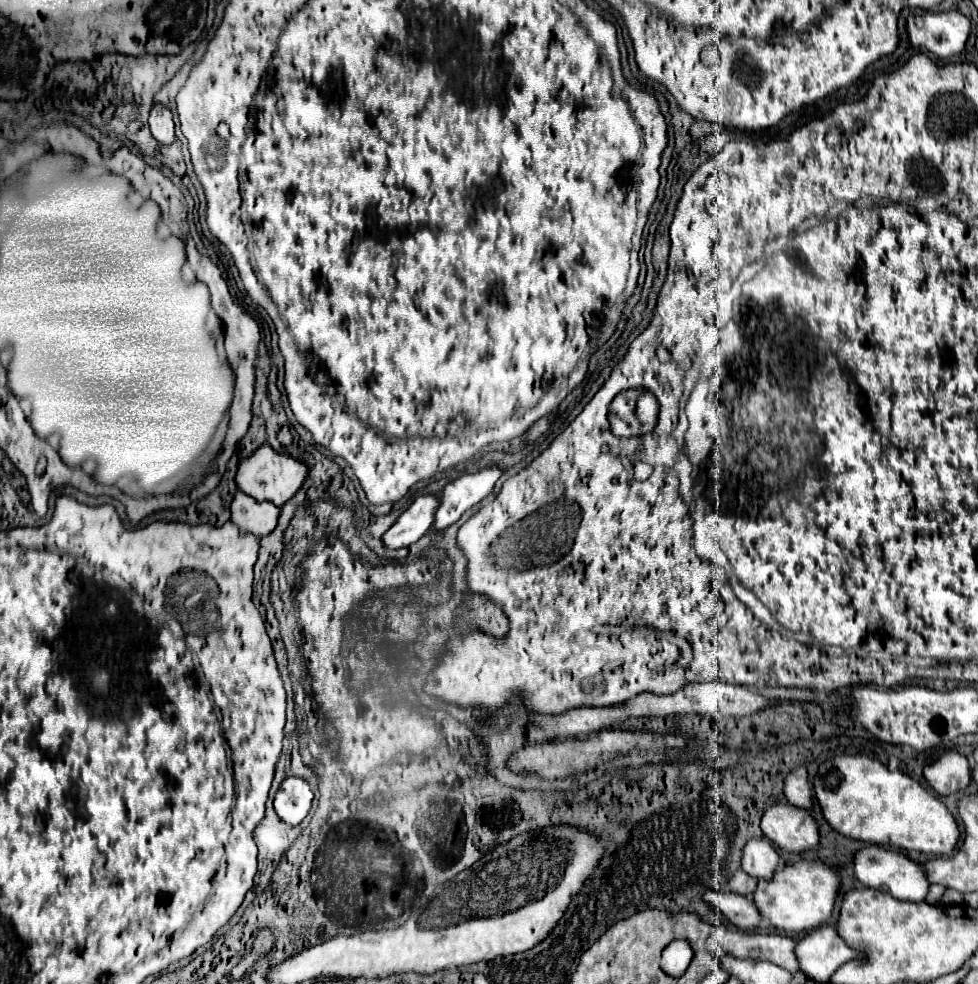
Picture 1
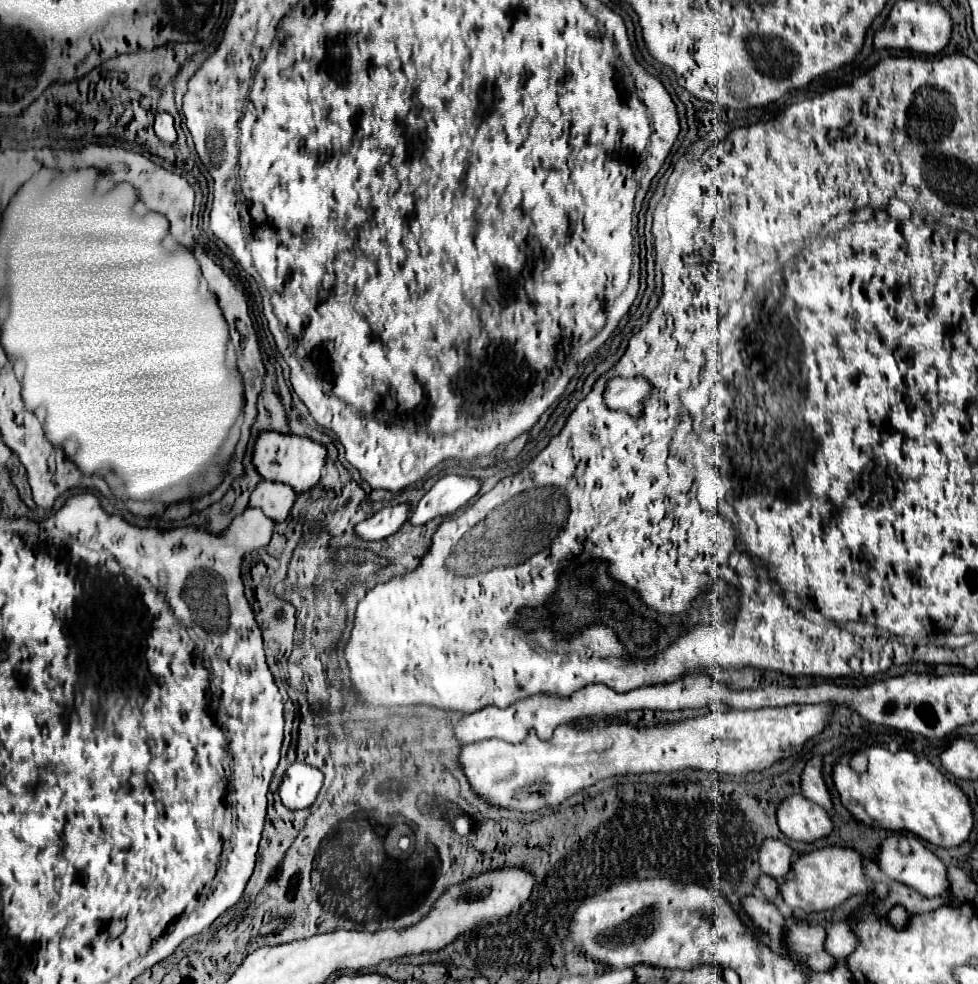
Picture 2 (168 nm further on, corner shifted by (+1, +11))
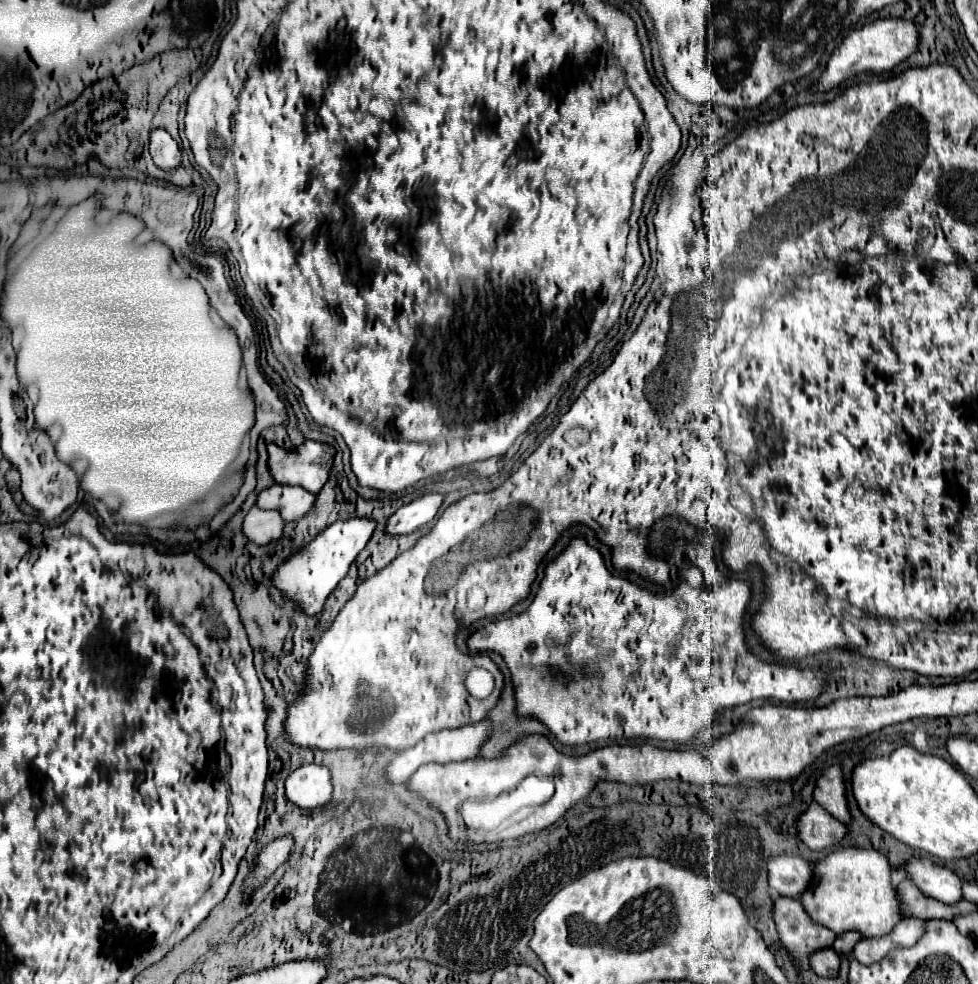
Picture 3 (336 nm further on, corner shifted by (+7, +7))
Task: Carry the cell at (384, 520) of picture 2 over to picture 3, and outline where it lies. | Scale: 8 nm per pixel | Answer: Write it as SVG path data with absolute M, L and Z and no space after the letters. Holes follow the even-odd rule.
M349 518L349 520L333 522L315 540L311 540L309 546L293 554L285 564L277 568L273 576L275 586L283 590L293 602L297 602L307 614L321 612L327 596L337 586L337 582L347 574L355 556L367 546L375 528L377 528L377 522L369 518Z

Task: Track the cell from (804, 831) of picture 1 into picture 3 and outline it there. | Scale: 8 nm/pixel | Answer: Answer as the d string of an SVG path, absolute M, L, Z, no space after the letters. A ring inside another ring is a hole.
M817 802L797 818L797 838L809 850L825 850L847 836L847 824L841 824L829 812L825 812Z

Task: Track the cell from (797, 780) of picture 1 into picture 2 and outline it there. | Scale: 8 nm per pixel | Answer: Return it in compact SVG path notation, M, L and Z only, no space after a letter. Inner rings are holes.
M815 756L807 762L803 776L801 776L801 790L807 800L823 806L827 812L833 810L831 792L827 788L825 778L823 778L823 760L819 756Z

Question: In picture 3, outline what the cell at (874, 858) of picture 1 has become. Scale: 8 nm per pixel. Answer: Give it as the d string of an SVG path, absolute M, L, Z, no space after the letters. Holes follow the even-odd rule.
M911 856L903 864L907 878L929 898L943 904L953 904L961 900L961 880L959 876L925 856Z

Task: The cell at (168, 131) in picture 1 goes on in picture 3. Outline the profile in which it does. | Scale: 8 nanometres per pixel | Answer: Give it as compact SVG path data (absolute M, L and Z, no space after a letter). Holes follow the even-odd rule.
M153 128L151 130L151 138L149 138L149 152L151 152L151 158L153 162L163 168L163 170L169 170L169 168L175 168L179 162L181 162L181 150L179 150L179 144L173 140L173 136L163 130L163 128Z

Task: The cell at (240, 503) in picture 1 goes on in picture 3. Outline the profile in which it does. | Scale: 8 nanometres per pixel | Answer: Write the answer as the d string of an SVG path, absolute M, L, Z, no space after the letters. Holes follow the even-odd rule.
M273 484L271 488L265 488L257 496L257 508L261 510L277 510L285 522L299 520L309 512L313 506L315 494L305 492L299 486L281 486Z

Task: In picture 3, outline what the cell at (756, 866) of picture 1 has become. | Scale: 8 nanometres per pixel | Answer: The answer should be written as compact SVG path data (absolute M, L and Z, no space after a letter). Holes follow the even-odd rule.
M791 854L771 856L767 860L767 872L769 872L767 874L769 888L779 896L789 898L799 896L813 876L809 862Z

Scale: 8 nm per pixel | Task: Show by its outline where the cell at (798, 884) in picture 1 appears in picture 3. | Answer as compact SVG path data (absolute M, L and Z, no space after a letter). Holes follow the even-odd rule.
M839 848L813 864L813 882L799 900L813 922L831 928L835 934L859 930L865 938L889 934L901 920L899 900L891 884L891 868L877 850Z

